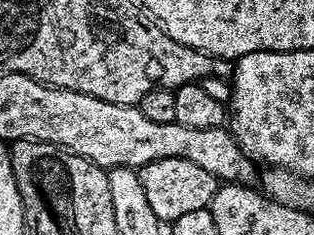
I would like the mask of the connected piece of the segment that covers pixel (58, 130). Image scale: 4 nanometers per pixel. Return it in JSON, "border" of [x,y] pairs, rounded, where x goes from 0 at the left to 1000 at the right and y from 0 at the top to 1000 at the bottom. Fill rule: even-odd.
{"border":[[[220,383],[210,400],[127,400],[140,417],[140,553],[118,570],[111,600],[159,604],[226,643],[264,672],[280,672],[293,694],[312,698],[331,719],[357,719],[376,706],[417,706],[443,715],[497,677],[580,672],[631,698],[634,711],[685,745],[701,766],[732,766],[745,740],[739,689],[752,668],[752,630],[736,566],[710,540],[682,549],[605,549],[564,515],[541,523],[484,519],[465,502],[455,477],[433,451],[369,447],[312,426],[274,396],[248,396]]]}

